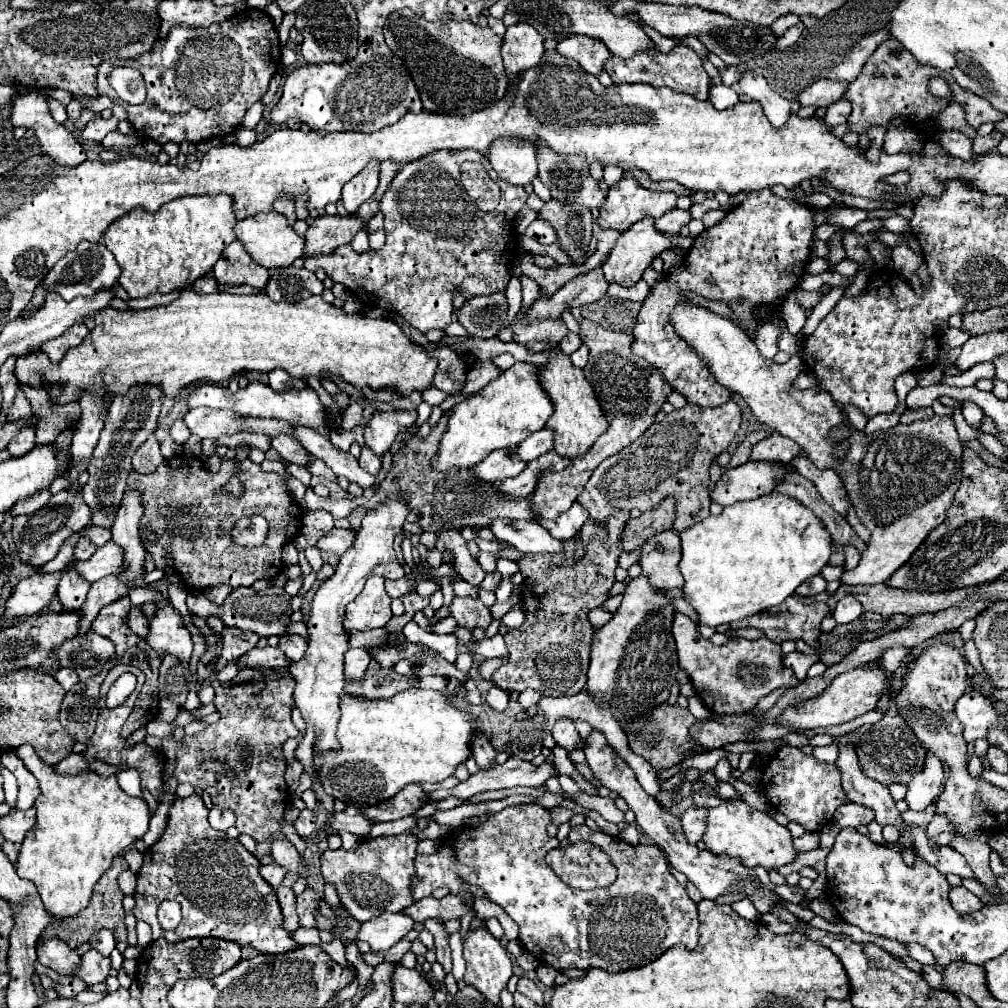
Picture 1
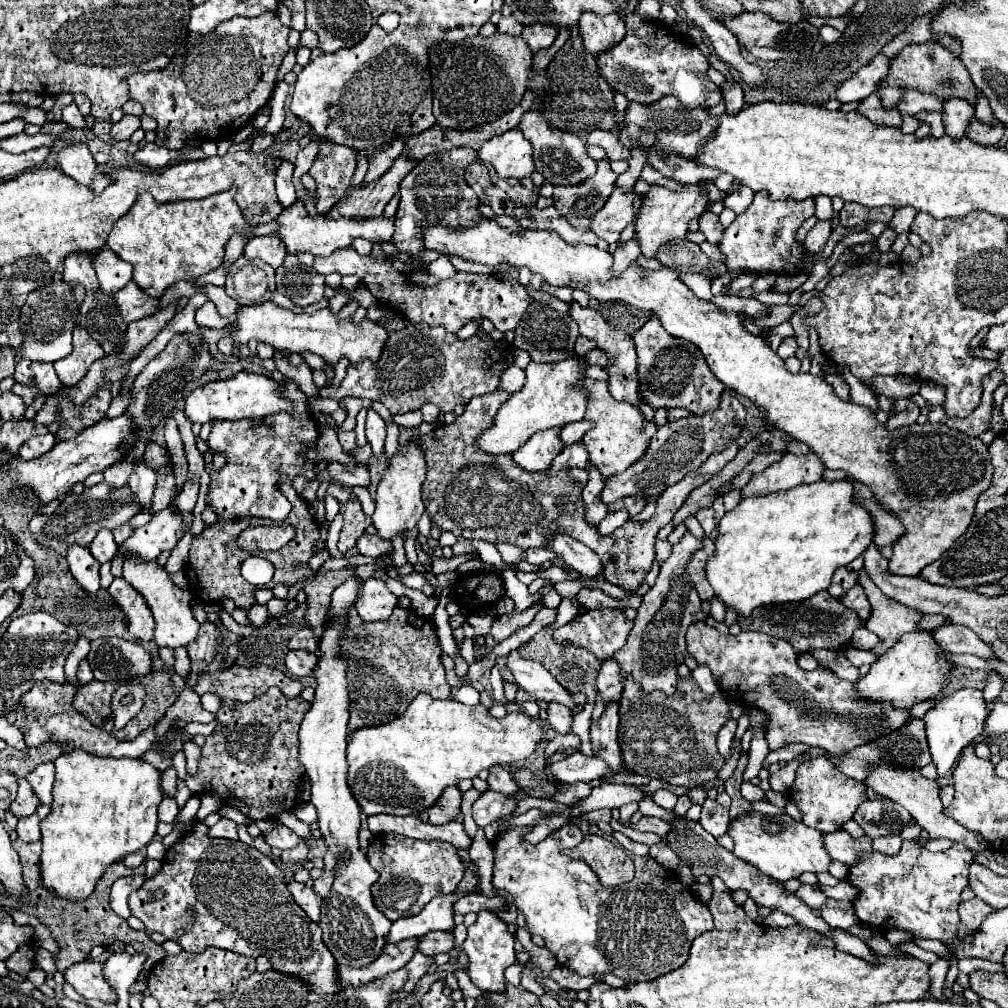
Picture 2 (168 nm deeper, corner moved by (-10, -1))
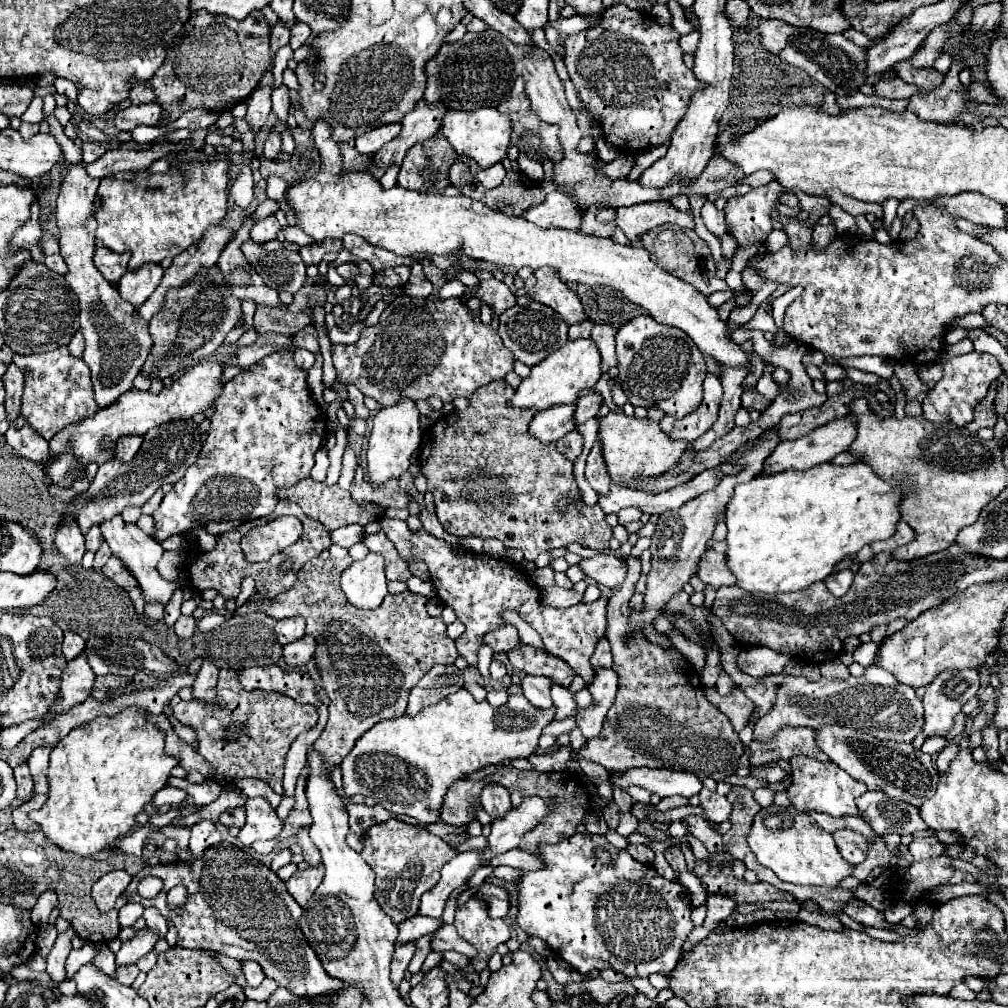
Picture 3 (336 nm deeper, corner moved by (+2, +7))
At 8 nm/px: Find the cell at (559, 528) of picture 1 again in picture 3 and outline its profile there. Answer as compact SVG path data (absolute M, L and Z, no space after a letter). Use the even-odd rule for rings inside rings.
M596 441L588 459L586 459L586 471L584 471L586 481L592 485L596 493L610 493L610 477L606 473L606 465L602 459L602 449L600 443Z

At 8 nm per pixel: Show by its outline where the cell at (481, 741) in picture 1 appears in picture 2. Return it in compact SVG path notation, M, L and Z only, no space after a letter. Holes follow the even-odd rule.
M494 765L494 769L490 769L490 777L488 777L488 785L492 791L502 793L502 795L516 795L518 793L518 785L514 783L512 775L502 769L500 765Z

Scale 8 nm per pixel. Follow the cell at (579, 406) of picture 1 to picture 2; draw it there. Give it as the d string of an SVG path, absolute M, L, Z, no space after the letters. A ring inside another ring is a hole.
M586 379L584 387L590 391L588 411L586 411L584 419L590 419L596 423L596 427L590 429L590 433L586 433L586 437L584 437L586 449L590 453L590 463L596 465L598 471L608 479L608 477L614 477L616 473L626 471L630 465L634 465L636 461L642 459L642 455L646 453L658 427L652 421L646 421L642 411L636 405L616 401L608 391L606 381Z

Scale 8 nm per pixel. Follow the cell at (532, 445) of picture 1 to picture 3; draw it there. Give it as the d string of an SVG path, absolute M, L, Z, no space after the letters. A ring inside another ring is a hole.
M586 395L586 397L580 397L580 399L576 401L576 413L574 413L576 425L588 421L590 417L596 417L600 405L602 405L602 397L600 397L600 395Z

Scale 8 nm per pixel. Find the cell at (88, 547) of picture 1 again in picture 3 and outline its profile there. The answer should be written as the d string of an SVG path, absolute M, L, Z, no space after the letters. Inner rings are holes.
M92 527L92 529L86 533L86 549L92 551L92 553L96 553L102 543L104 543L104 537L102 537L100 527Z

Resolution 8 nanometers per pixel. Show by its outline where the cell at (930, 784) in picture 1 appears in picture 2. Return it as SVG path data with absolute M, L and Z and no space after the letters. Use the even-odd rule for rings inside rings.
M958 689L950 693L948 697L940 699L934 709L930 709L922 721L926 725L926 735L928 735L928 745L932 753L932 761L936 763L938 775L946 777L962 749L982 733L984 725L984 711L986 711L986 701L982 697L982 691L978 689Z

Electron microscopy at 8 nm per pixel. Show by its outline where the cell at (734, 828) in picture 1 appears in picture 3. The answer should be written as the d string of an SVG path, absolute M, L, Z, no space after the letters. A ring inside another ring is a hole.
M770 805L760 809L750 825L746 843L760 865L772 869L782 881L796 885L838 887L838 883L848 877L852 869L852 865L840 857L832 835L818 827L818 823L808 813L796 813L794 807Z

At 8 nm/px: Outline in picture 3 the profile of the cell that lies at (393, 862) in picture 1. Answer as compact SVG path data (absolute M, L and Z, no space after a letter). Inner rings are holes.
M388 819L368 829L360 855L376 873L374 899L394 923L402 923L404 919L416 915L420 907L420 895L438 883L440 869L458 853L454 853L446 841L432 835L424 827L400 819Z

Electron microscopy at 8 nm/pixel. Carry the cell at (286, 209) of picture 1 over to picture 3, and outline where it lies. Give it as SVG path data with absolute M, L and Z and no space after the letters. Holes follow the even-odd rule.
M272 131L268 135L268 139L264 141L264 157L268 161L276 161L280 157L280 147L282 147L282 139L280 139L280 133Z

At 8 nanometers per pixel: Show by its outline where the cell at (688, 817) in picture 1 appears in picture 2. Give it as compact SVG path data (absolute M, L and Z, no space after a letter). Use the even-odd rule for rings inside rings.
M706 799L706 803L702 805L702 817L700 817L700 825L712 835L712 837L720 837L728 831L728 809L722 807L718 801L714 799Z

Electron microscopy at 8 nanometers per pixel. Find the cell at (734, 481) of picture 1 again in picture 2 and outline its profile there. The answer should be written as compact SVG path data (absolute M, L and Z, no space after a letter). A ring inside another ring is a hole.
M786 453L780 461L770 465L766 471L754 475L748 485L742 489L742 497L750 495L766 495L770 491L790 489L804 483L814 483L822 479L824 463L816 453L808 455L792 455Z

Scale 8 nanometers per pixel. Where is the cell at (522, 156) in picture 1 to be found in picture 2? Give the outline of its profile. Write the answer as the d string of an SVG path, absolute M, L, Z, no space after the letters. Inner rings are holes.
M510 129L488 139L478 151L478 159L490 163L498 177L530 177L534 171L532 145L524 139L520 129Z

